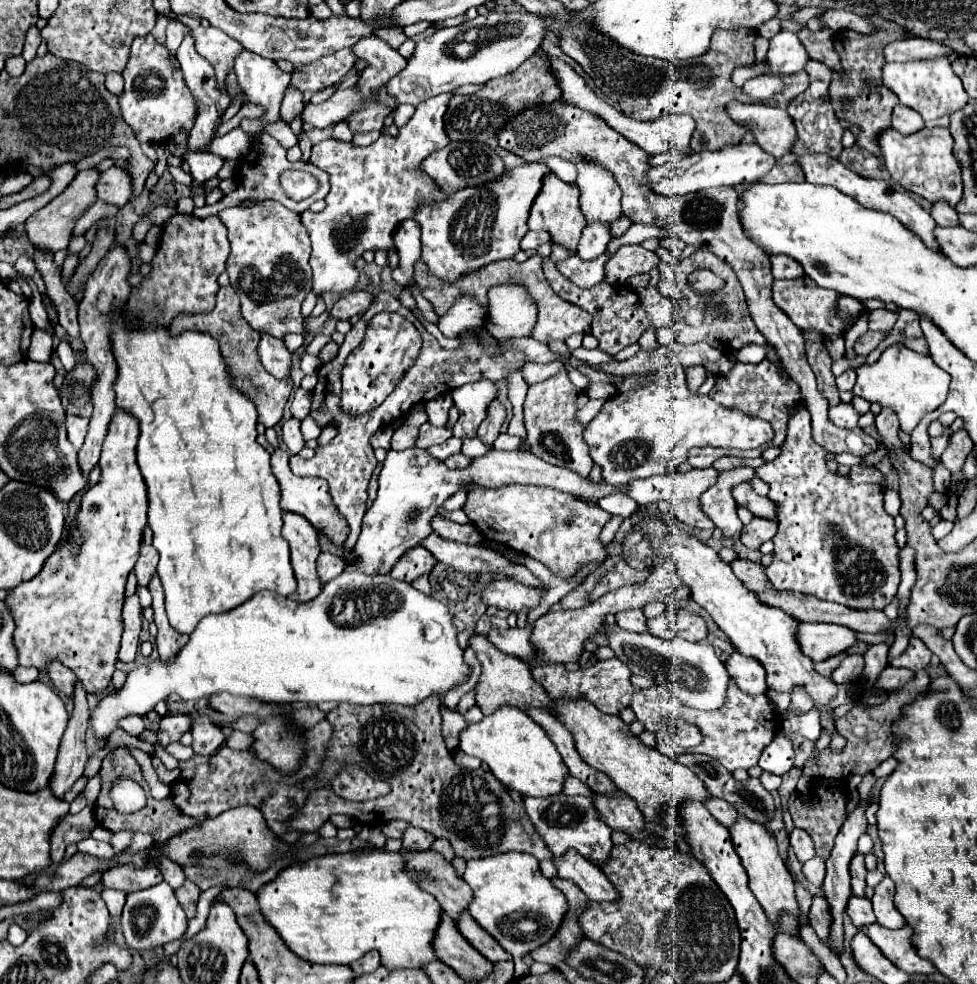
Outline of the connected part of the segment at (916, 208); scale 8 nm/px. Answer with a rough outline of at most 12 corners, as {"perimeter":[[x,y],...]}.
{"perimeter":[[803,155],[807,183],[895,215],[927,247],[933,217],[889,181],[861,179],[829,155]]}

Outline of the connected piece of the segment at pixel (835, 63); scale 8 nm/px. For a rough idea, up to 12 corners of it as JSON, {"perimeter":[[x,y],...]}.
{"perimeter":[[833,31],[799,33],[811,59],[825,63],[833,73],[843,73],[835,53]]}

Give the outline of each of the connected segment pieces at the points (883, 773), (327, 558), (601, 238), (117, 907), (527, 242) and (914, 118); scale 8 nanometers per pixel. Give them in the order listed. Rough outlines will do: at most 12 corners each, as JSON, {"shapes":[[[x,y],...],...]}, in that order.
{"shapes":[[[889,757],[881,763],[873,775],[875,779],[887,777],[897,767],[897,761]],[[323,551],[317,573],[323,583],[345,569],[345,559]],[[609,227],[583,229],[577,255],[591,261],[607,251]],[[103,889],[109,913],[119,917],[127,893],[117,889]],[[529,231],[523,241],[523,251],[535,251],[539,245],[549,243],[543,231]],[[895,105],[893,129],[911,135],[923,129],[923,119],[909,107]]]}

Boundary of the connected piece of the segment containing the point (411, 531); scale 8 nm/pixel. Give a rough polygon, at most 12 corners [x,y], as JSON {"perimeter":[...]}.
{"perimeter":[[389,451],[349,569],[389,573],[459,489],[545,485],[601,499],[531,451],[489,451],[449,469]]}

